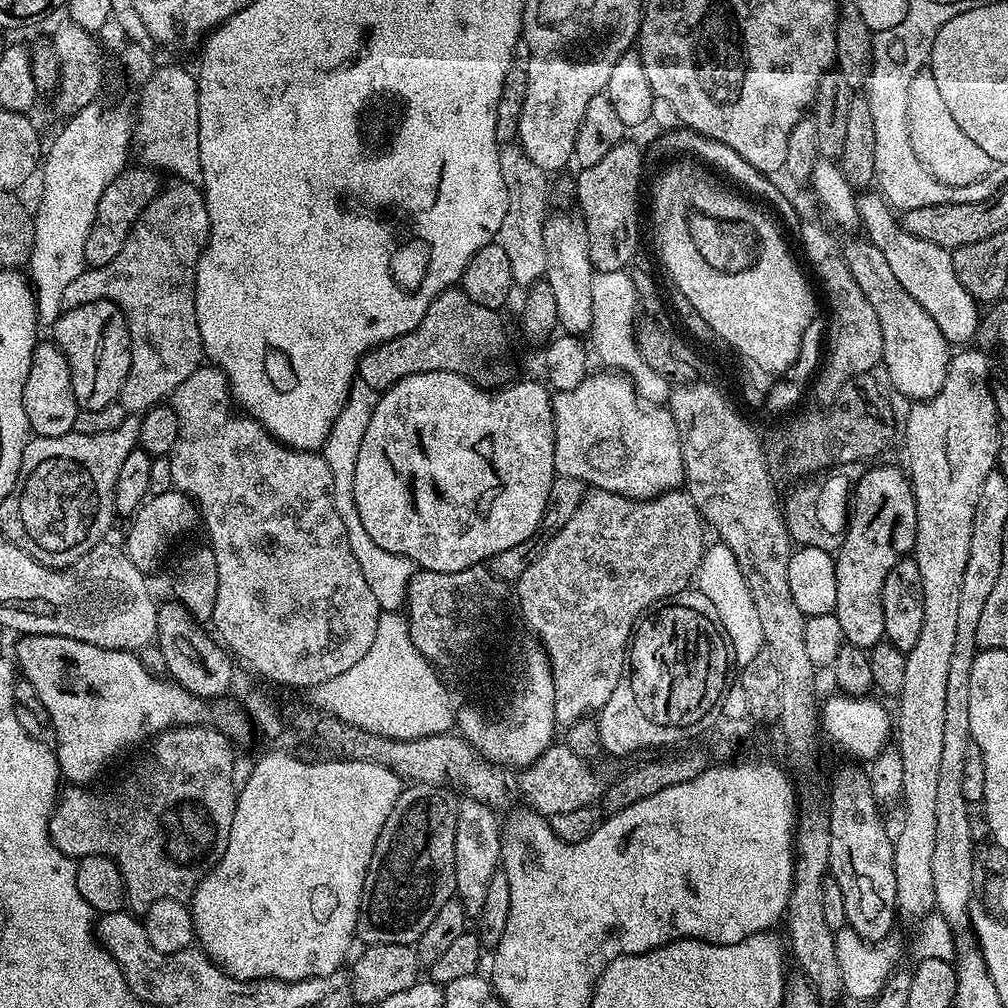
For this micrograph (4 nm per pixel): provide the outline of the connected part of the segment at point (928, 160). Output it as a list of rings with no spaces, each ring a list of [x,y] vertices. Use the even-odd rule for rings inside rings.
[[[931,70],[919,72],[908,87],[908,129],[914,152],[924,163],[925,170],[940,185],[949,189],[976,184],[994,167],[990,154],[984,153],[979,146],[974,146],[974,142],[962,134],[962,126],[954,122],[950,110],[946,110],[946,102],[938,91],[938,82],[934,82]]]

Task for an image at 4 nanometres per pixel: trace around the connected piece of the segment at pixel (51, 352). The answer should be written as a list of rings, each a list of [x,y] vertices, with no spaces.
[[[38,342],[30,358],[30,374],[26,374],[26,386],[22,390],[22,406],[26,406],[29,429],[36,436],[58,438],[74,429],[74,418],[81,408],[74,398],[74,386],[70,382],[70,368],[62,350],[55,342]]]

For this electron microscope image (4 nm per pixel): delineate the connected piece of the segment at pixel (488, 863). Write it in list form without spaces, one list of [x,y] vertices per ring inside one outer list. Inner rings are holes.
[[[461,799],[458,804],[458,822],[454,834],[454,878],[456,879],[456,896],[464,906],[469,918],[478,918],[490,891],[490,878],[500,868],[500,833],[501,821],[491,807],[483,800]]]

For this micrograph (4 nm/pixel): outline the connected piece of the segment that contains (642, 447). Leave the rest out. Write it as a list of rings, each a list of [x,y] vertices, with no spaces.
[[[600,370],[600,373],[595,376],[595,374],[589,374],[586,376],[585,380],[581,383],[580,386],[574,388],[574,390],[568,390],[566,392],[556,392],[552,396],[552,413],[554,418],[562,418],[562,420],[568,420],[568,422],[576,422],[576,424],[554,424],[554,466],[556,467],[557,476],[569,476],[574,478],[574,474],[582,474],[582,458],[594,458],[596,456],[596,464],[600,464],[600,456],[602,454],[610,454],[606,452],[604,448],[606,446],[614,446],[616,452],[612,454],[618,454],[620,450],[618,448],[626,448],[626,456],[628,456],[628,450],[630,450],[630,456],[632,456],[632,468],[616,468],[616,472],[600,472],[600,489],[601,492],[611,492],[614,496],[625,496],[631,500],[650,500],[655,497],[660,496],[663,492],[674,492],[677,491],[683,485],[684,482],[684,463],[682,462],[682,446],[680,445],[680,439],[678,438],[678,430],[676,429],[676,424],[672,420],[672,413],[667,410],[661,410],[661,412],[644,412],[645,405],[642,403],[639,396],[636,394],[635,388],[632,387],[631,380],[625,378],[620,374],[613,374],[608,370]]]

